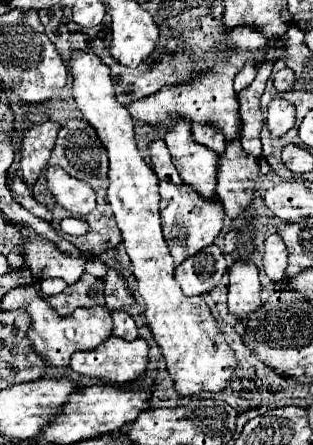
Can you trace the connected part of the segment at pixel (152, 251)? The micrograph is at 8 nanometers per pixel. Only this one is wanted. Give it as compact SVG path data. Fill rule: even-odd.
M73 52L71 58L73 96L85 120L95 128L109 156L109 190L107 198L121 230L123 246L133 262L137 292L145 304L145 320L151 328L173 378L179 396L197 396L203 392L221 392L227 388L237 366L235 352L225 342L211 310L201 296L183 296L173 278L173 258L161 234L159 220L159 178L145 164L133 136L133 118L127 108L115 100L109 68L95 54Z

